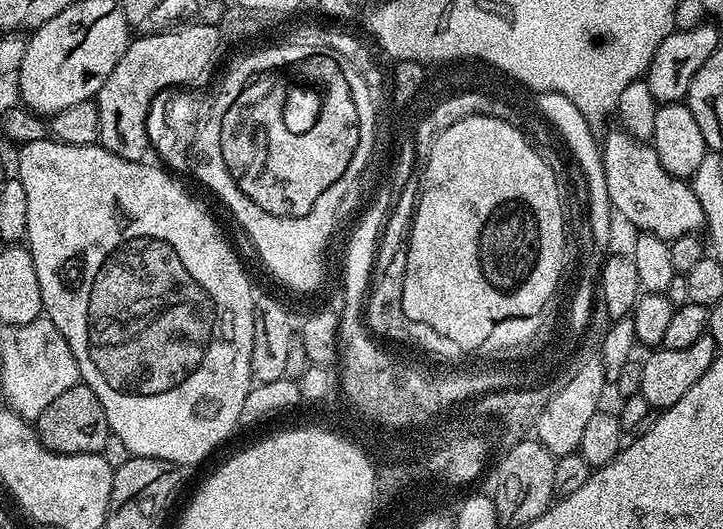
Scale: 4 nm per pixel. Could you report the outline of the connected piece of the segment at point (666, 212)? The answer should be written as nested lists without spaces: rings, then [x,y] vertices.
[[[623,130],[602,140],[606,190],[612,208],[617,208],[641,233],[652,233],[671,242],[699,233],[705,227],[702,206],[688,180],[679,180],[662,168],[651,143],[636,140]]]

